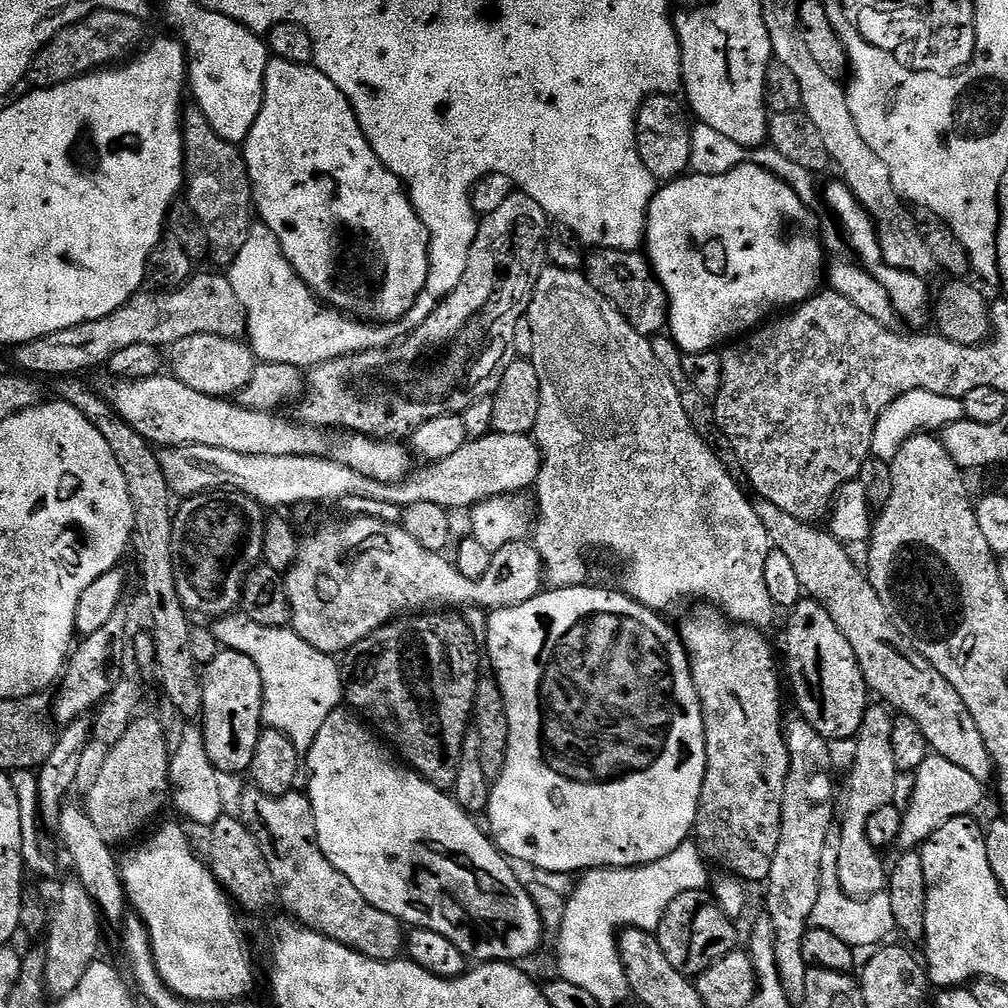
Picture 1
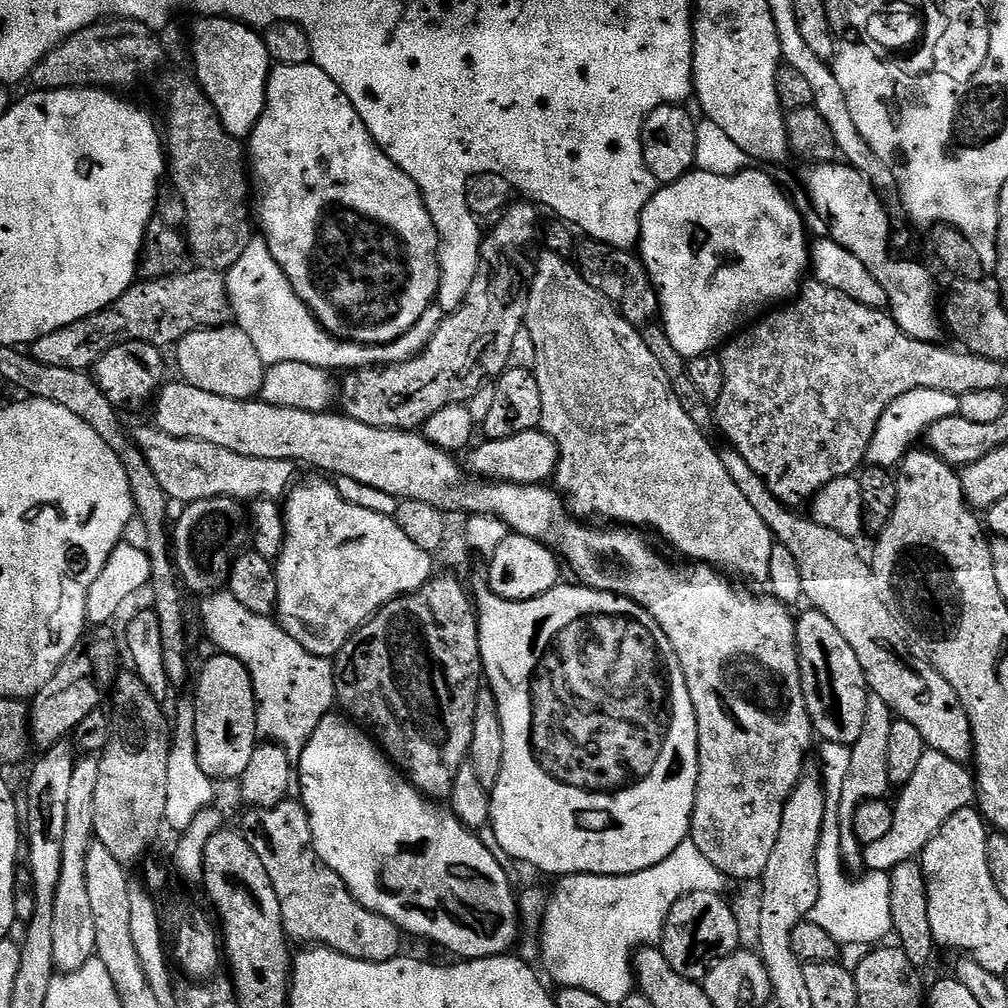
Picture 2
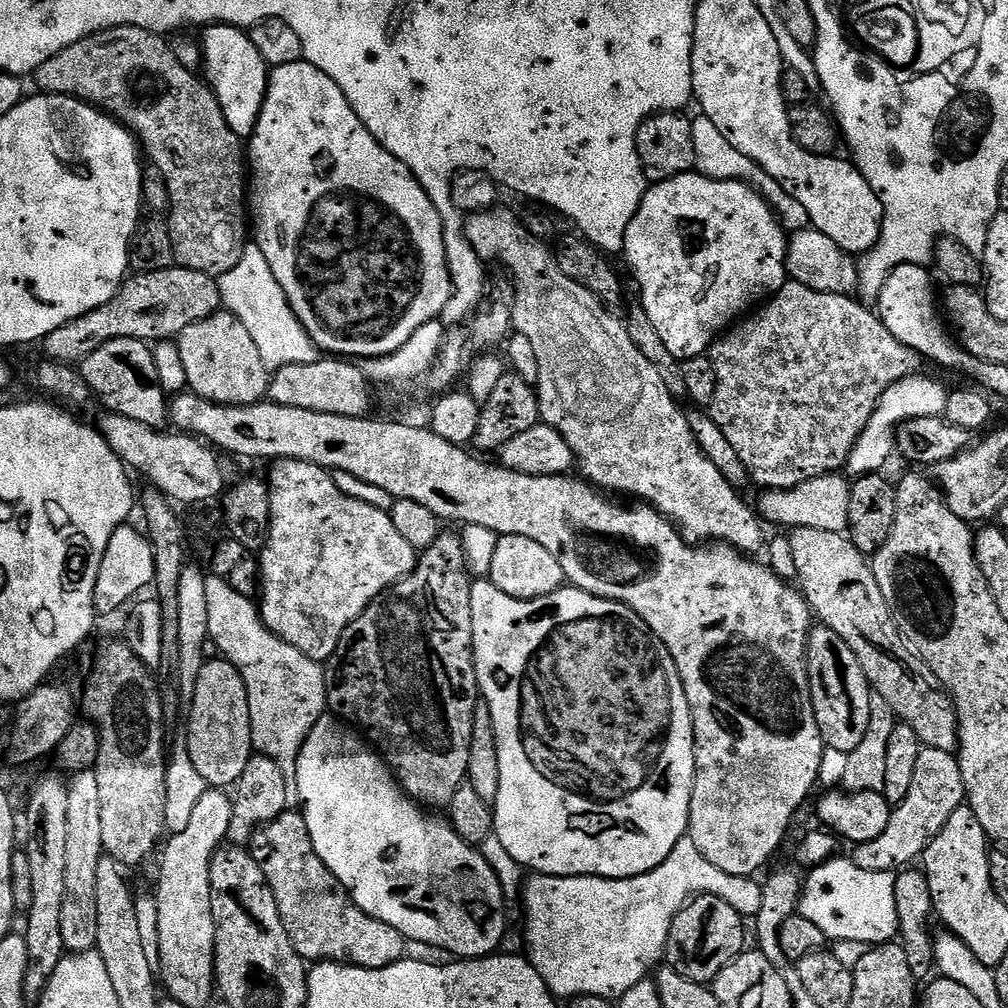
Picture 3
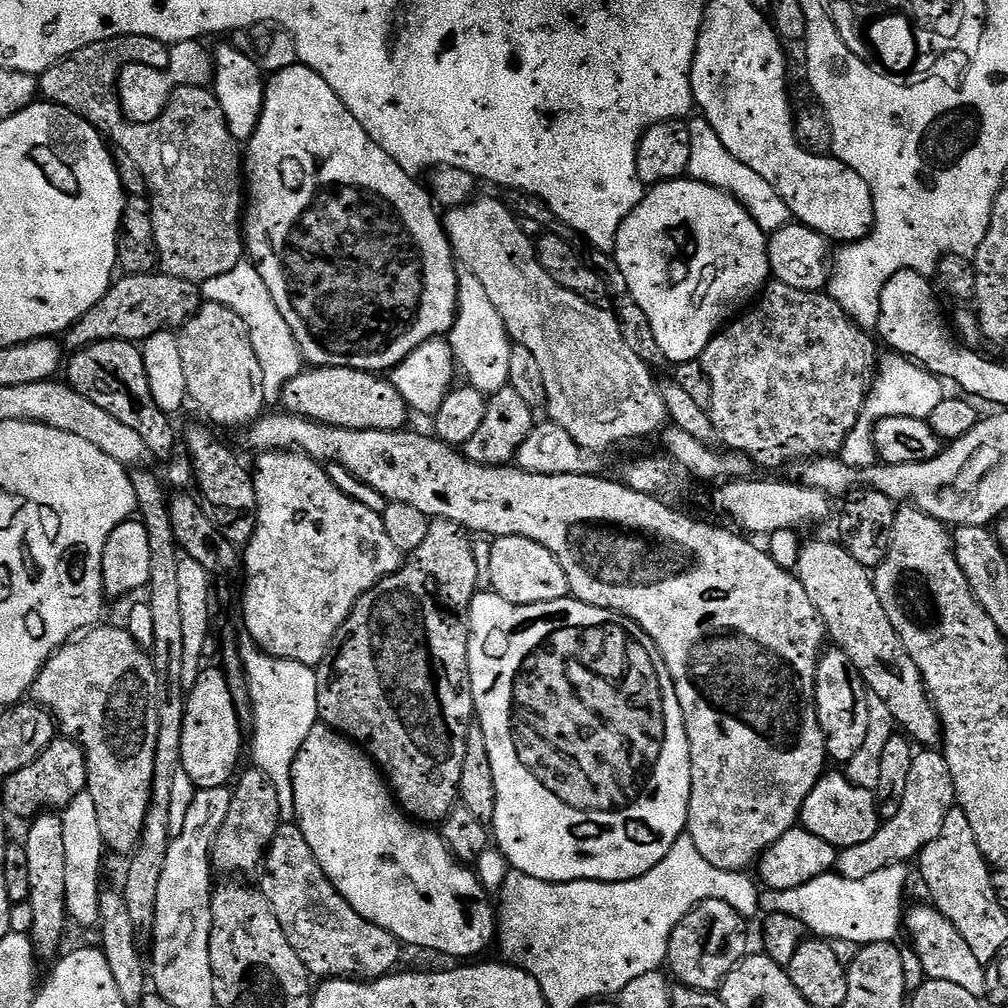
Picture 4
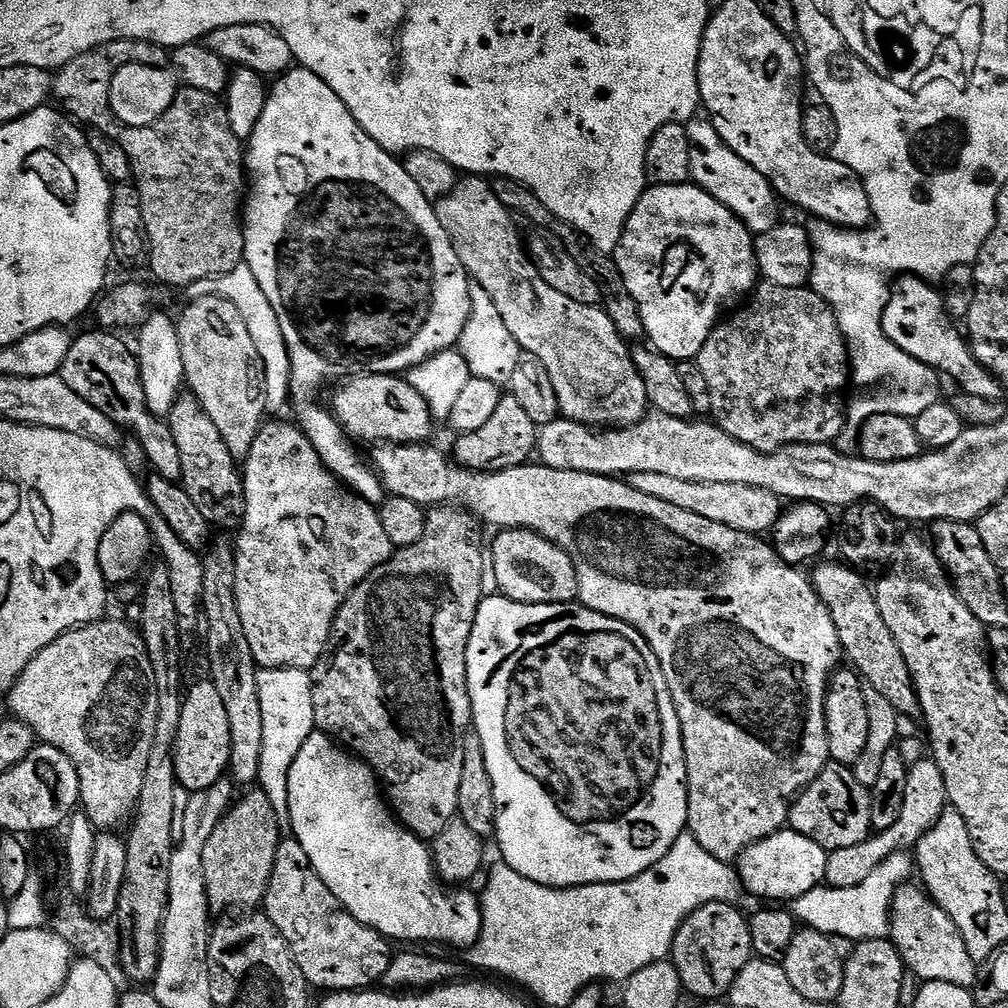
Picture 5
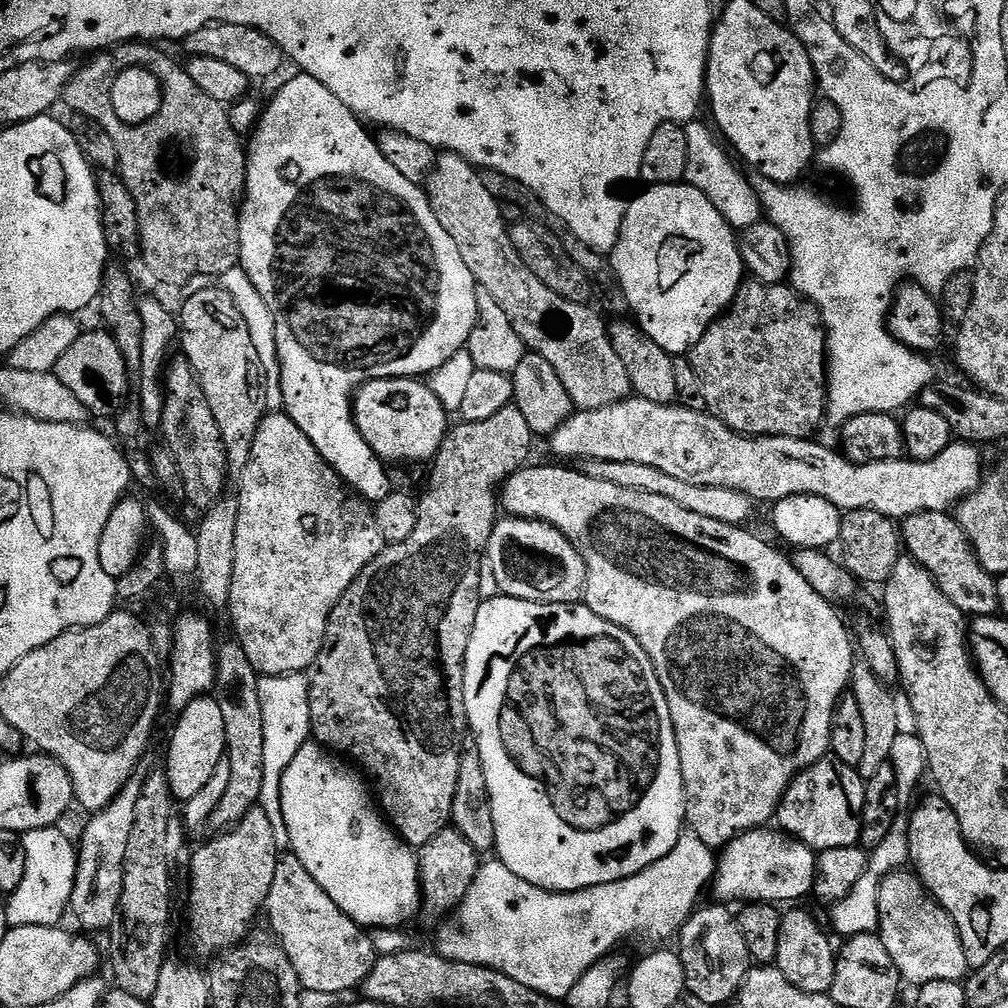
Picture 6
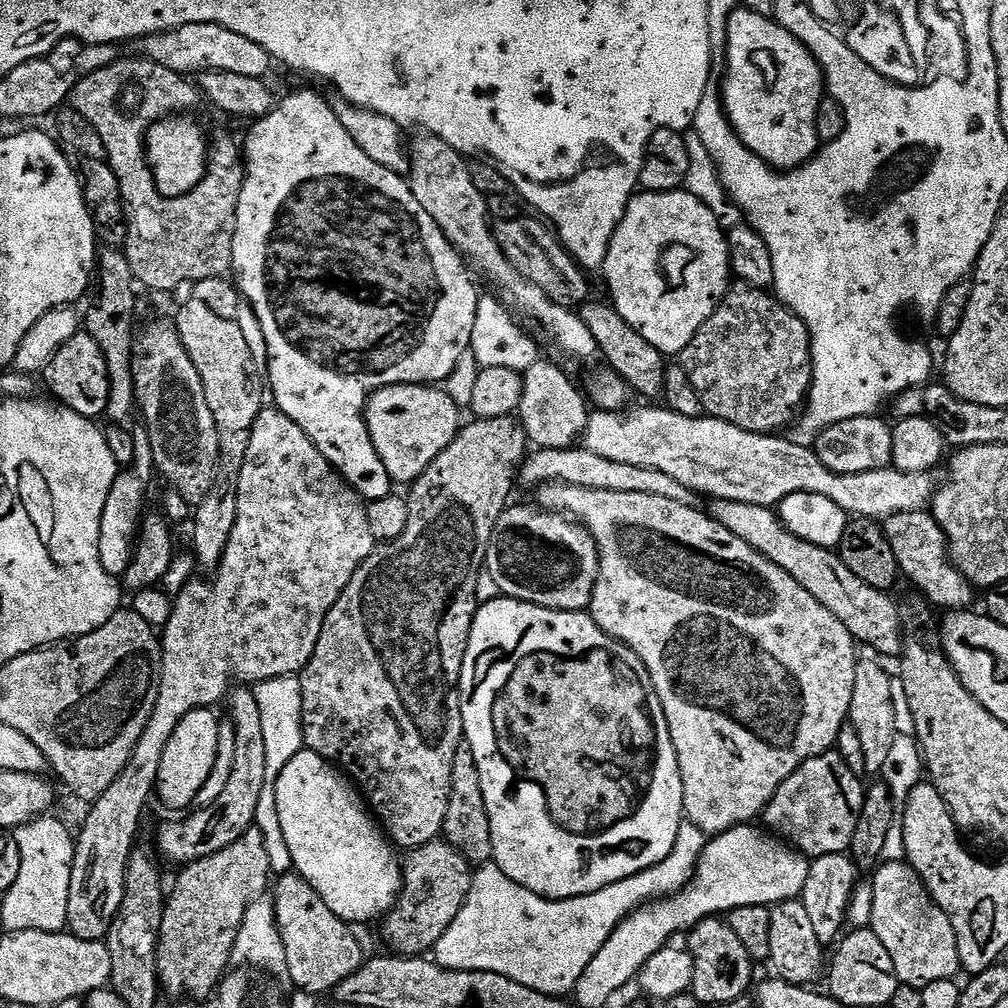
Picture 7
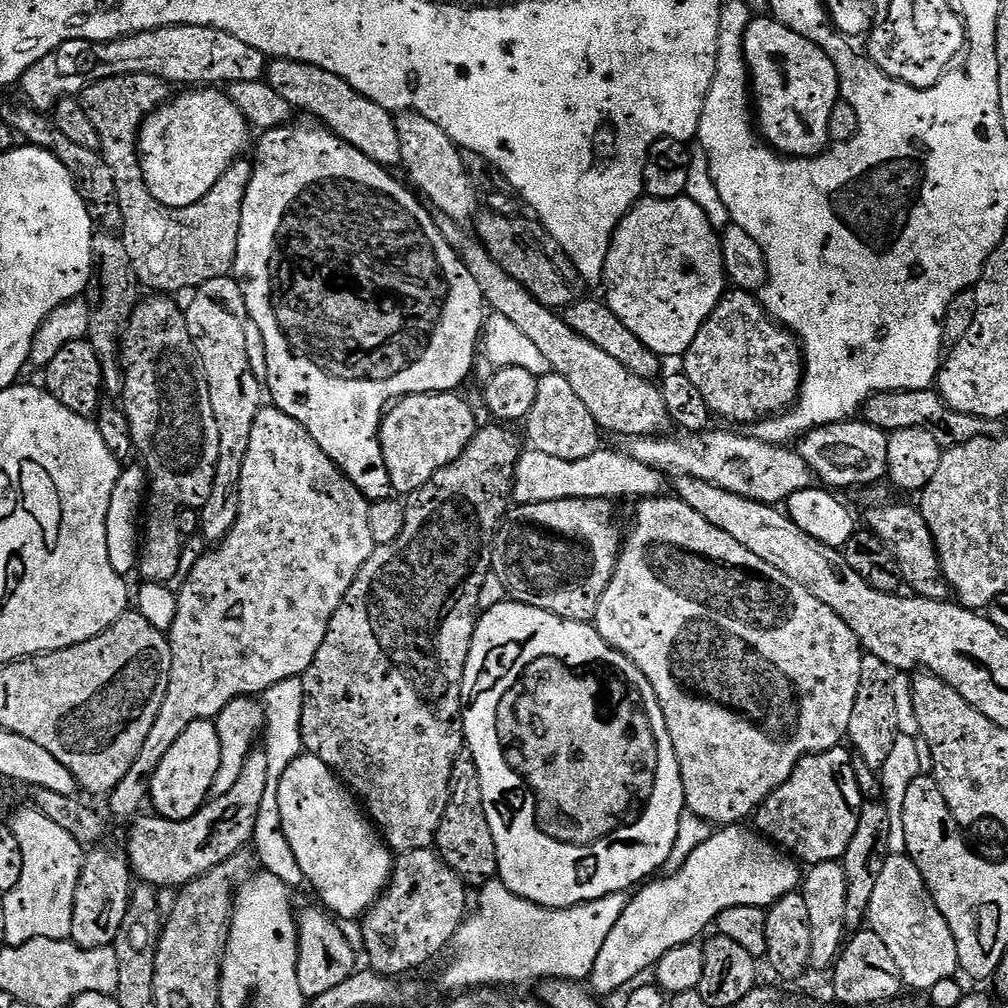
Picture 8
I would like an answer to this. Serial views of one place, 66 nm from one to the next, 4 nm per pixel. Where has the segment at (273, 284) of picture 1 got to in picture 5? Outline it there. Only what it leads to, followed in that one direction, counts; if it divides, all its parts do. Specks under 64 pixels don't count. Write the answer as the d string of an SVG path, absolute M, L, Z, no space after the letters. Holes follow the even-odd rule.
M239 264L234 270L226 275L216 276L214 279L199 279L198 282L191 283L184 290L187 301L194 301L198 298L208 296L218 296L233 302L242 318L246 321L246 328L253 339L254 348L258 352L260 362L264 370L264 413L280 413L287 409L290 400L292 383L292 367L290 366L290 354L285 345L285 339L281 334L281 327L278 325L278 316L270 302L266 299L266 294L262 293L262 288L258 286L257 279L254 278L253 271L248 264Z

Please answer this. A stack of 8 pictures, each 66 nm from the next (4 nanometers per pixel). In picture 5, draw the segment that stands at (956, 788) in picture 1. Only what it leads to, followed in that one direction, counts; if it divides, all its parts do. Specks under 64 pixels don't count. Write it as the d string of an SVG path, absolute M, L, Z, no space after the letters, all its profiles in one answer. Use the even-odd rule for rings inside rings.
M925 758L911 765L906 782L906 802L902 802L902 818L894 822L884 832L875 833L871 838L858 842L858 846L846 846L846 850L834 850L828 853L825 881L833 888L849 888L866 878L892 852L915 849L916 843L924 837L926 830L938 820L944 809L949 807L946 794L946 778L938 770L935 760Z

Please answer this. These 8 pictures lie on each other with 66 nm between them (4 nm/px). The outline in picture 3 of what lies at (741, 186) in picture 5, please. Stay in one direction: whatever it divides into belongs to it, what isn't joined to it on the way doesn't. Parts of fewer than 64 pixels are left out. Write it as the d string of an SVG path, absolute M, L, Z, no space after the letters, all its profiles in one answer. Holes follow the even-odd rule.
M703 114L696 116L693 117L691 129L694 139L695 169L700 175L715 180L740 180L751 185L771 205L779 217L780 223L791 233L800 232L811 225L809 215L806 214L802 204L793 198L776 179L770 178L752 159L746 158L744 154L740 154L734 146L729 144L710 118L706 118Z

